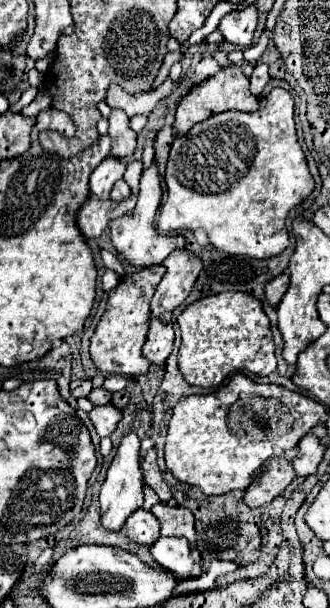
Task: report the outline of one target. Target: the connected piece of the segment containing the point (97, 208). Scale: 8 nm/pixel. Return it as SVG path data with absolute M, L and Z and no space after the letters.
M135 190L123 202L99 200L99 198L93 196L81 206L81 210L77 214L77 224L79 224L81 232L85 234L85 238L99 238L103 234L103 230L107 228L109 220L131 212L135 208L135 202L137 202L137 192Z

